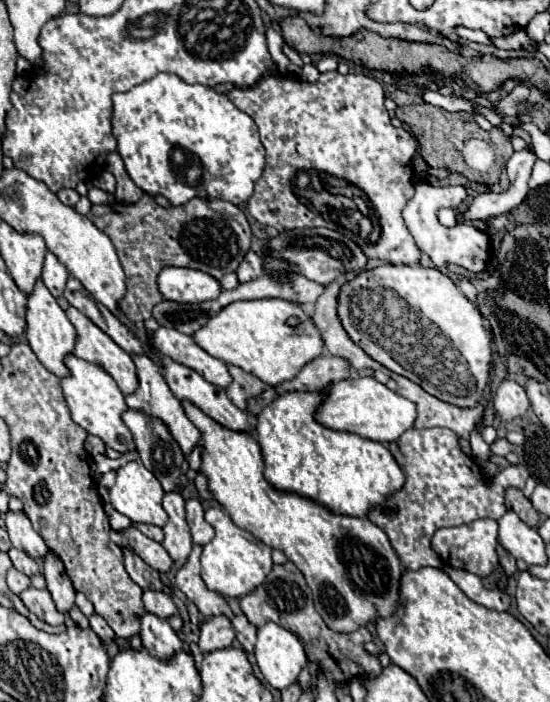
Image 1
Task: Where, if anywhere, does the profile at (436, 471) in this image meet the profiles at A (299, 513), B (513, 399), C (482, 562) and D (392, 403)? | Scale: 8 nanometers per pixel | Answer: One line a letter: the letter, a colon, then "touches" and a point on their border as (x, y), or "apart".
A: touches (388, 539)
B: apart
C: touches (454, 526)
D: touches (400, 436)

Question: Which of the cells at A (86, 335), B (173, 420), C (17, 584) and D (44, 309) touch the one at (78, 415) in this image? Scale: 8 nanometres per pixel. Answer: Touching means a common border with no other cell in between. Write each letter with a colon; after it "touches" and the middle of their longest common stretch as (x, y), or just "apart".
A: touches (102, 369)
B: touches (125, 401)
C: apart
D: touches (67, 366)

